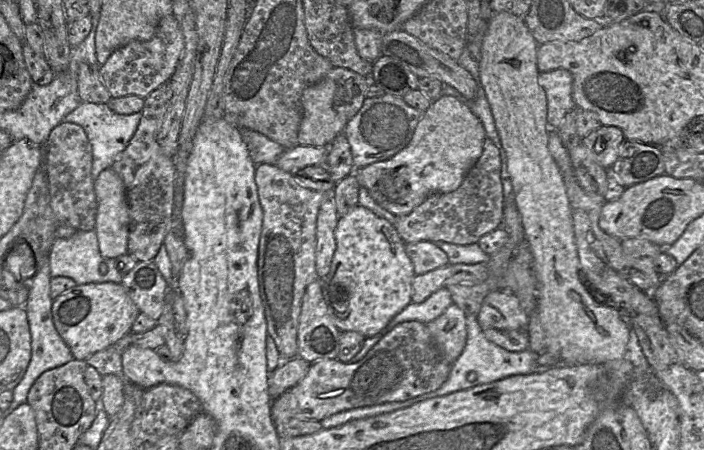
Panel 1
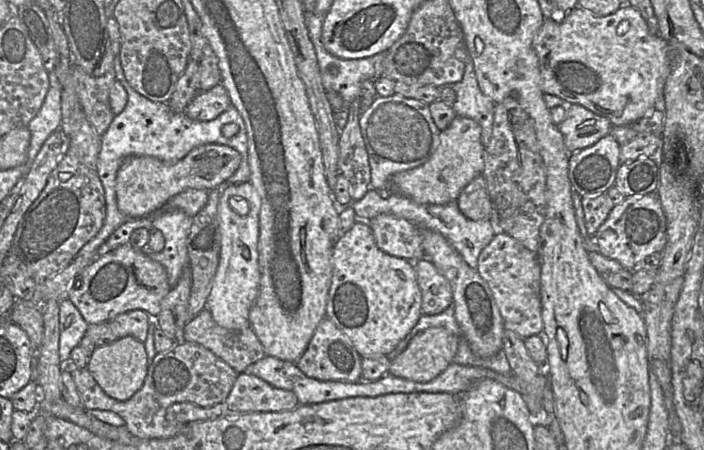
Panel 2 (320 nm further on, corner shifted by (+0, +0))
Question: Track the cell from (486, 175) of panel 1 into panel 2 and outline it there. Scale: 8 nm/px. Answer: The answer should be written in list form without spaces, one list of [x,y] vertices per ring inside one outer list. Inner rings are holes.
[[[478,175],[462,190],[457,204],[461,213],[470,220],[490,219],[493,206],[483,175]]]

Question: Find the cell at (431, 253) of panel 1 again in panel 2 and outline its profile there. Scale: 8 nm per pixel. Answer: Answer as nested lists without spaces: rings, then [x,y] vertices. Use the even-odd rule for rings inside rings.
[[[379,214],[368,221],[377,247],[383,252],[416,261],[425,257],[420,228],[393,214]]]

